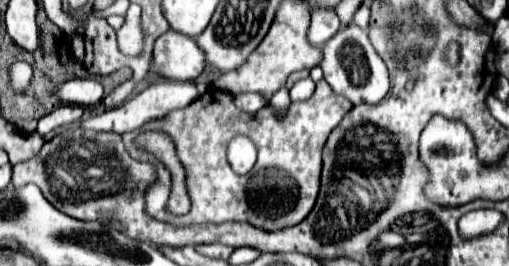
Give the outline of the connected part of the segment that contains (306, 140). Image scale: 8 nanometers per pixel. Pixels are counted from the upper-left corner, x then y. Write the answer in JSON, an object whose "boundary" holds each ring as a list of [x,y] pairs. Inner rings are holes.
{"boundary":[[[322,79],[316,83],[316,91],[308,101],[292,103],[284,119],[276,119],[270,105],[262,107],[256,115],[248,115],[234,105],[234,97],[210,87],[190,105],[170,111],[162,119],[146,123],[148,129],[162,129],[174,137],[178,159],[188,177],[188,197],[192,209],[186,217],[174,217],[166,213],[166,201],[170,195],[170,173],[164,165],[158,165],[154,157],[134,149],[134,137],[138,131],[124,133],[124,145],[132,159],[152,163],[156,169],[156,181],[146,189],[146,213],[156,221],[170,223],[174,227],[206,225],[224,221],[246,221],[264,231],[278,231],[300,223],[314,207],[320,191],[322,149],[332,129],[350,111],[352,103],[336,95]],[[234,135],[246,135],[258,149],[258,159],[252,171],[244,177],[236,175],[228,163],[226,147]]]}

